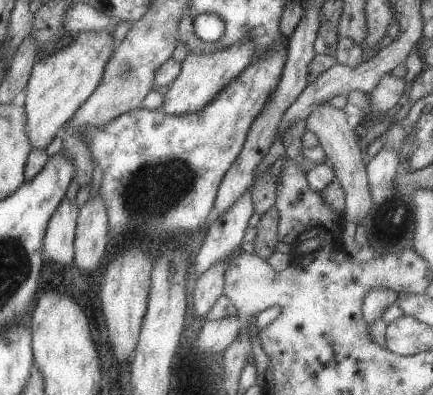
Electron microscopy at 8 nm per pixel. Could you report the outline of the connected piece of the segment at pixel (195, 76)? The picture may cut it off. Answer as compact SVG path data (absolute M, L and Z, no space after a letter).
M244 38L239 44L231 48L217 51L213 54L196 55L187 52L187 56L180 63L178 77L168 86L169 90L164 95L162 111L166 115L179 116L182 114L200 111L210 103L229 83L232 83L239 72L244 71L254 57L252 42Z

